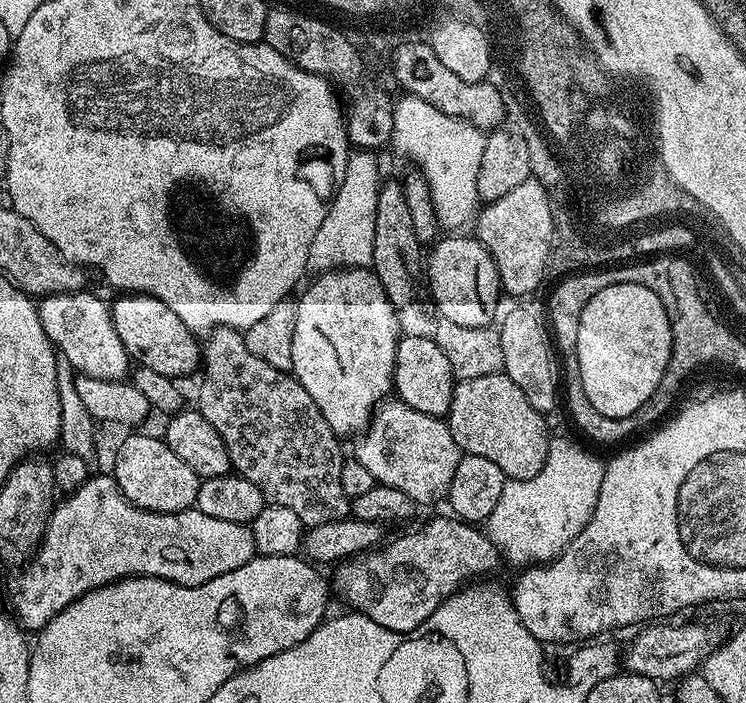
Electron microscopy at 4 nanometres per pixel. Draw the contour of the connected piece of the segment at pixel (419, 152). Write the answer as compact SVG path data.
M401 95L401 100L395 101L394 107L394 130L390 141L391 147L396 147L408 160L417 164L419 175L423 176L425 184L428 185L428 194L432 205L432 215L435 216L437 225L444 230L460 230L463 224L471 225L478 212L481 203L478 192L478 172L482 163L482 154L485 141L485 133L475 128L469 120L454 118L450 114L444 114L430 102L422 102L422 98Z

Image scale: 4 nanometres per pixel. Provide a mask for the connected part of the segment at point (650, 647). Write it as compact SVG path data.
M661 622L659 624L650 624L642 628L638 635L631 637L627 641L628 649L623 649L622 664L631 675L645 676L657 682L663 680L679 681L681 678L695 673L708 659L710 653L719 648L726 639L726 632L723 632L716 624L672 624L676 622Z

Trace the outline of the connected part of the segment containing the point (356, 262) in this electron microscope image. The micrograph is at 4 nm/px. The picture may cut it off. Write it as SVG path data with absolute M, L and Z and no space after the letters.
M372 150L349 151L346 174L336 187L336 194L328 205L322 226L318 226L318 234L314 234L314 242L310 242L309 273L335 272L337 268L367 268L371 265L374 254L374 210L378 206L378 194L382 185L380 164L376 161L376 156L377 153Z

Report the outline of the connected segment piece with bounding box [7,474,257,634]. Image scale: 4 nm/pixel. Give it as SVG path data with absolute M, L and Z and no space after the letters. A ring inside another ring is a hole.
M89 475L85 484L67 493L66 498L52 509L44 541L37 548L35 557L23 565L22 570L17 571L20 573L8 584L7 603L20 627L36 634L79 596L116 580L125 580L127 576L157 576L189 588L210 582L210 578L230 574L230 570L246 566L255 555L254 534L247 524L210 518L210 514L202 514L195 506L184 512L151 512L134 506L122 495L115 475Z

